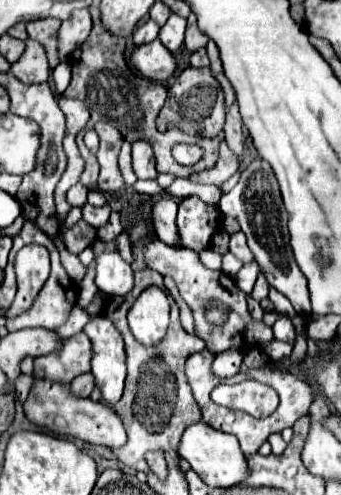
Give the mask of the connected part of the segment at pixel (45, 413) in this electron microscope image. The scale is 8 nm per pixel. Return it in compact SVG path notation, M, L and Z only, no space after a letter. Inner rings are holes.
M36 379L30 389L28 399L24 401L24 413L32 423L40 427L48 427L54 433L78 437L94 445L116 449L116 447L126 445L126 439L128 439L122 419L114 413L114 409L102 407L102 403L94 403L92 399L78 399L78 395L70 391L70 385L62 385L56 381Z

